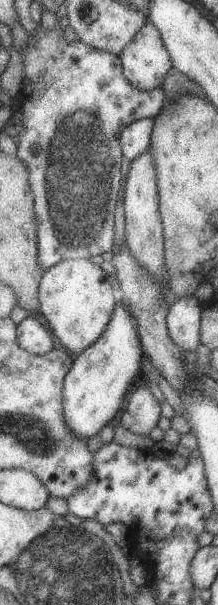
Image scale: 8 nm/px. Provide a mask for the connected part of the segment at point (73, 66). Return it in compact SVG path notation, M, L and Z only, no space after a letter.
M56 22L52 28L44 28L42 24L36 24L32 28L32 32L26 32L26 42L24 48L20 46L20 64L22 64L22 86L20 92L16 94L20 112L22 112L22 128L18 132L18 144L16 144L16 156L18 160L22 160L22 164L28 168L28 182L30 182L30 190L34 194L34 216L36 216L36 264L40 270L46 270L62 260L90 260L92 256L102 256L104 252L110 250L112 246L112 226L114 226L114 210L118 204L118 190L120 190L120 182L122 182L122 174L120 174L120 162L122 162L122 148L120 148L120 134L126 126L140 122L140 120L154 120L154 116L158 114L158 110L162 108L166 96L164 90L160 86L152 88L152 90L138 90L134 88L122 74L122 64L120 58L108 50L96 50L88 44L78 42L66 42L64 40L64 30L60 28L60 24Z

